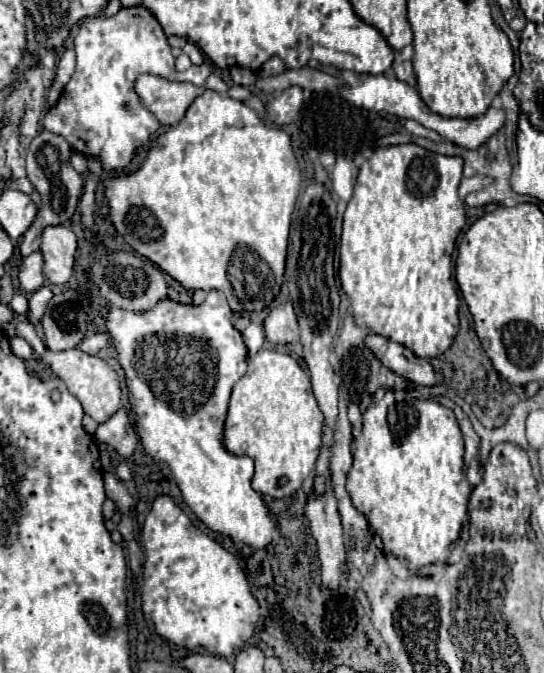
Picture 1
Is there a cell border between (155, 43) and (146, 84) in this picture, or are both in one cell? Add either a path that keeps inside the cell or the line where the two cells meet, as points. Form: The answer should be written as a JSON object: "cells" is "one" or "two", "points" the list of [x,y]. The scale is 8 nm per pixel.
{"cells":"two","points":[[158,122],[153,113],[138,100],[137,94],[134,92],[133,83],[138,74],[151,74],[164,77],[169,81],[187,83]]}

